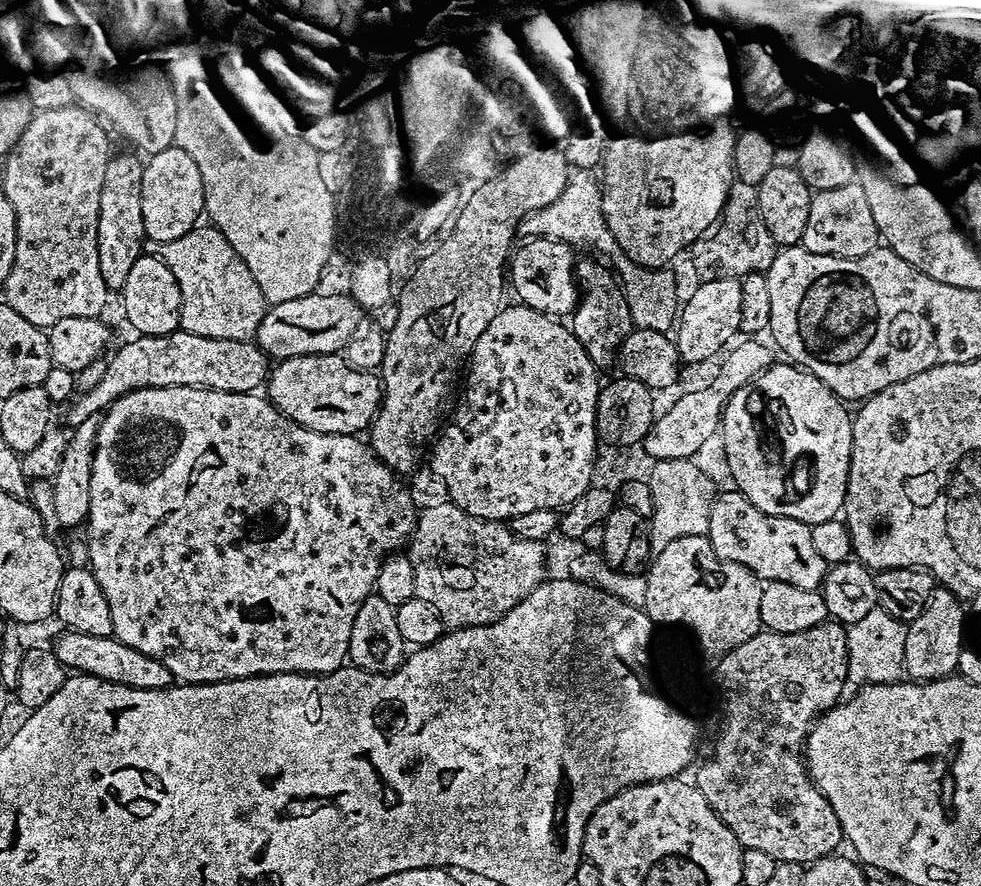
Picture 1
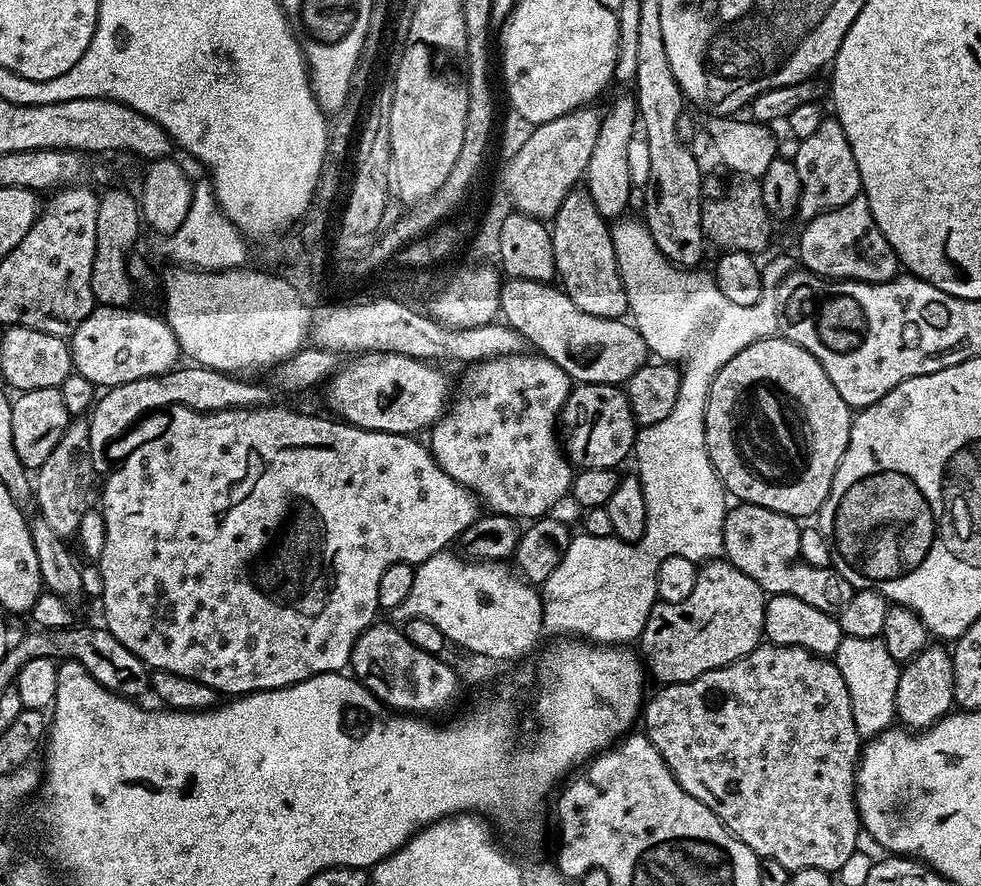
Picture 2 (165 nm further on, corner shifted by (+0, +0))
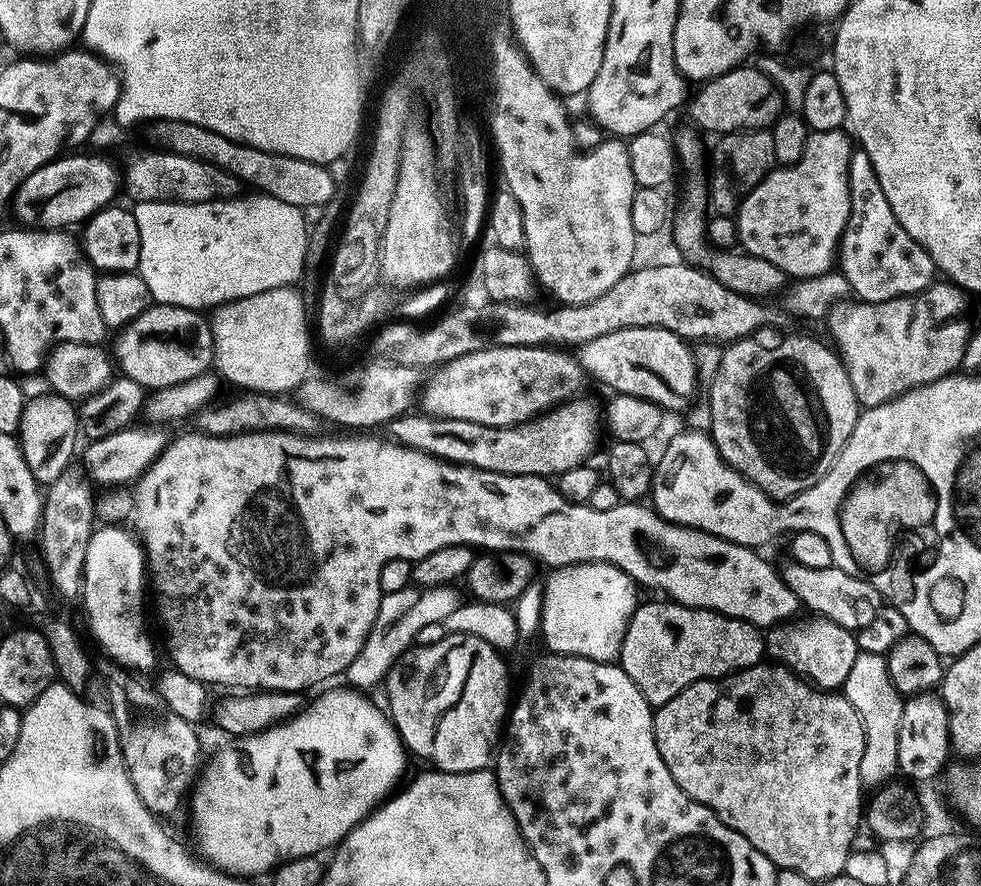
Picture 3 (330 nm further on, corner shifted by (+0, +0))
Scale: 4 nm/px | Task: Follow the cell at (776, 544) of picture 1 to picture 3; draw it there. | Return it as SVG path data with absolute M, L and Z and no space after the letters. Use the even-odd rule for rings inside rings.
M788 562L784 572L782 571L782 579L809 613L824 616L830 622L838 622L838 626L843 628L858 630L862 626L867 626L874 618L874 614L878 614L882 603L882 597L878 590L874 590L874 586L867 584L859 575L851 576L834 566L811 568Z

